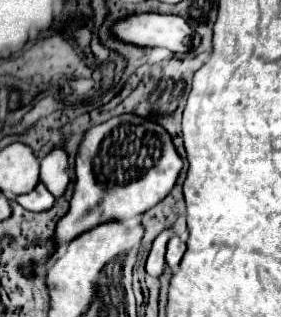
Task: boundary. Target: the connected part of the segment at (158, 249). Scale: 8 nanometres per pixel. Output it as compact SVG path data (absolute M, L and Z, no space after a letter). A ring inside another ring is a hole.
M162 230L156 240L152 242L152 250L148 254L148 262L146 262L146 270L152 276L160 276L165 271L167 264L165 261L165 253L167 243L170 240L170 230Z

